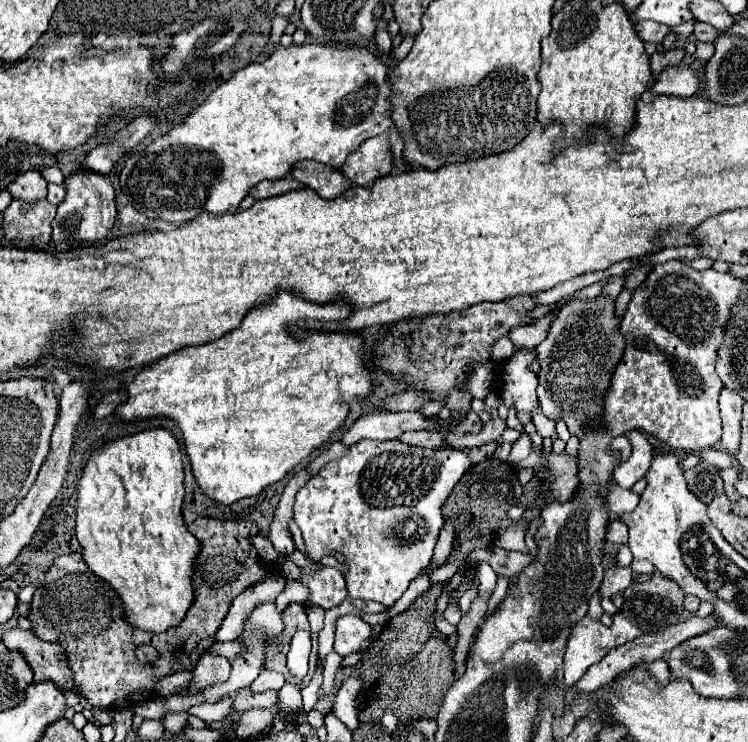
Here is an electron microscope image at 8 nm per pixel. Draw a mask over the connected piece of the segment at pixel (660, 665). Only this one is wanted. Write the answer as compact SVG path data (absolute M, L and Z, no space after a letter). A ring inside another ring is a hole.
M655 660L655 662L651 662L649 664L649 672L651 672L651 676L657 680L657 686L667 686L669 684L669 666L667 666L667 662L665 660Z

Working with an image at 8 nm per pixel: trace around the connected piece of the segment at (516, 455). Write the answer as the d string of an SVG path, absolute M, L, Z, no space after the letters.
M522 433L520 438L513 443L507 462L516 467L531 452L531 440L527 433Z

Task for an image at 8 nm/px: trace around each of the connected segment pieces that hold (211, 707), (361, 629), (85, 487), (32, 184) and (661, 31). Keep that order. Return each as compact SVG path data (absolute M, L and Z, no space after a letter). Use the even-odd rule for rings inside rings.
M226 695L215 704L204 703L188 710L189 715L197 716L205 722L221 721L231 710L233 698Z
M341 616L335 624L335 652L339 656L353 654L361 648L367 648L367 638L371 634L371 626L365 624L359 616Z
M151 428L131 436L109 440L105 446L93 450L83 468L77 494L77 540L83 548L83 560L113 584L115 592L125 604L125 618L129 624L147 632L165 632L177 626L193 602L191 574L193 560L199 550L197 538L187 530L183 516L183 462L177 438L165 428Z
M29 170L9 184L9 194L13 200L21 202L37 202L47 196L47 182L41 178L39 170Z
M644 20L635 24L637 34L641 36L644 42L653 42L659 44L668 35L673 33L671 27L652 20Z

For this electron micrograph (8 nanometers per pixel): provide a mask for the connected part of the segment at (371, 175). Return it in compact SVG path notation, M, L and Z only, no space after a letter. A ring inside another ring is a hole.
M375 136L365 140L355 152L351 152L341 166L341 174L357 184L367 186L377 178L391 172L391 152L387 136Z

